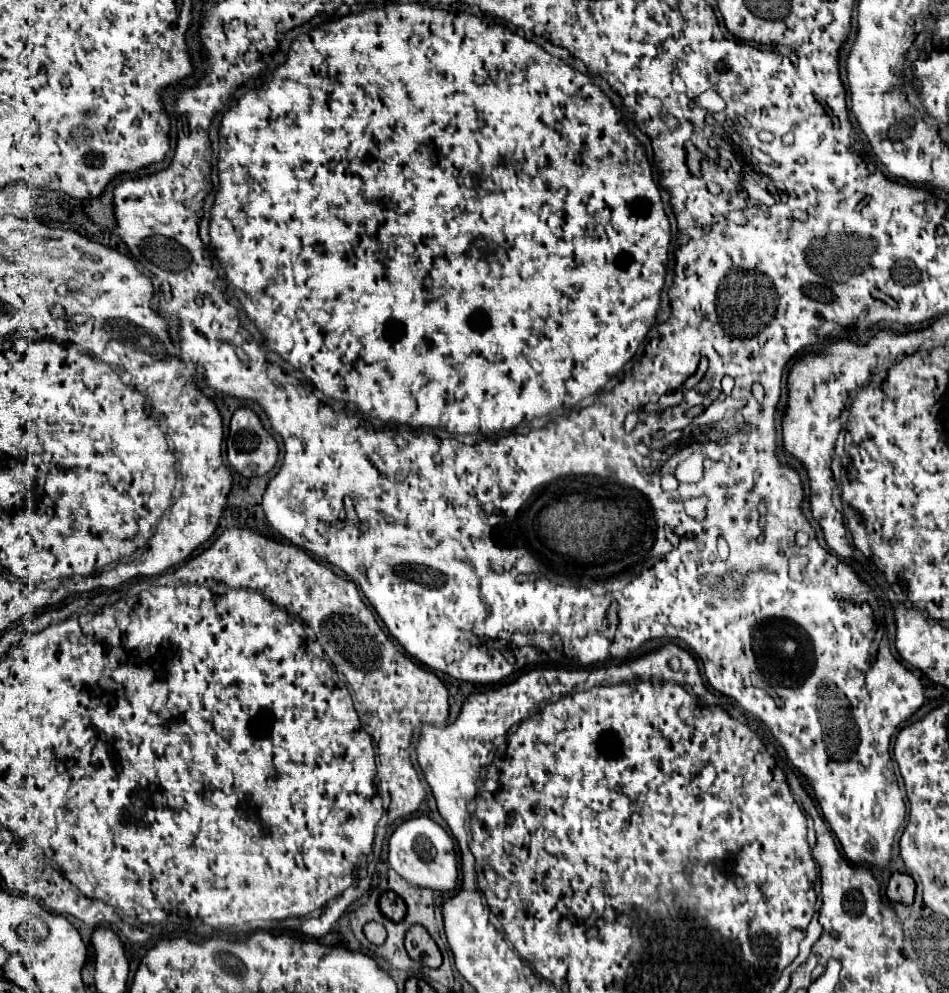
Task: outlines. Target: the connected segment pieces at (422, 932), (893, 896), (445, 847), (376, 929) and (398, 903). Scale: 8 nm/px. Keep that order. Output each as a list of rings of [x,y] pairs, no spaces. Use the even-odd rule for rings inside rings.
[[[411,926],[405,934],[405,948],[407,954],[417,960],[423,962],[431,968],[439,968],[441,966],[441,952],[435,944],[435,940],[429,936],[429,932],[423,926]]]
[[[893,872],[887,886],[887,898],[897,904],[911,904],[915,894],[915,880],[907,872]]]
[[[417,816],[401,822],[389,838],[389,865],[409,884],[431,890],[449,890],[457,882],[457,860],[453,854],[453,840],[431,818]]]
[[[369,922],[369,924],[365,924],[365,936],[367,936],[367,940],[373,942],[373,944],[383,944],[387,932],[385,932],[383,924],[379,924],[379,922]]]
[[[383,892],[381,898],[379,898],[379,902],[381,902],[383,914],[385,914],[389,920],[393,920],[393,922],[403,920],[403,914],[405,914],[405,902],[403,902],[395,892]]]

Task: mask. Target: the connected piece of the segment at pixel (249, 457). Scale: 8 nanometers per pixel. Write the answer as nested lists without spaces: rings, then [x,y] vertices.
[[[241,406],[233,412],[233,418],[231,418],[231,428],[229,428],[229,438],[227,438],[227,458],[229,458],[229,466],[251,478],[251,476],[263,476],[267,474],[275,462],[277,462],[277,456],[279,456],[279,446],[275,442],[275,438],[271,436],[271,432],[263,426],[263,422],[259,420],[259,416],[247,408],[247,406]]]

